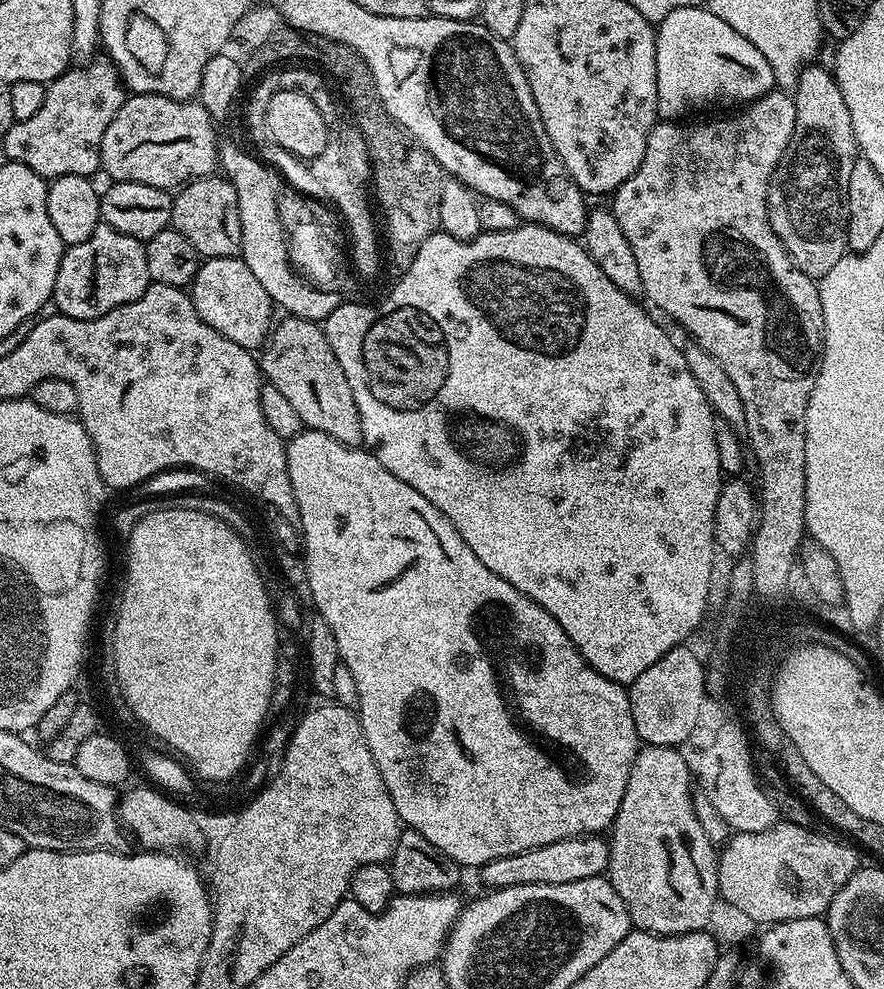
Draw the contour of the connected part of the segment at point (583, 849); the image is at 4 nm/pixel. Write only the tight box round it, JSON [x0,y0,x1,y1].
[478,835,609,890]

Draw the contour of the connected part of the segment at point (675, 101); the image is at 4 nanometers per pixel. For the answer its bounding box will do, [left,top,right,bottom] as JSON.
[656,7,776,122]

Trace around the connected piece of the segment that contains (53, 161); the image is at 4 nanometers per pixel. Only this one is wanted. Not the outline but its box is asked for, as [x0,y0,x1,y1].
[2,58,126,178]

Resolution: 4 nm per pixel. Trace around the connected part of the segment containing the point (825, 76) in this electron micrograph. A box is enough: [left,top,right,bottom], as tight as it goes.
[768,62,858,278]

